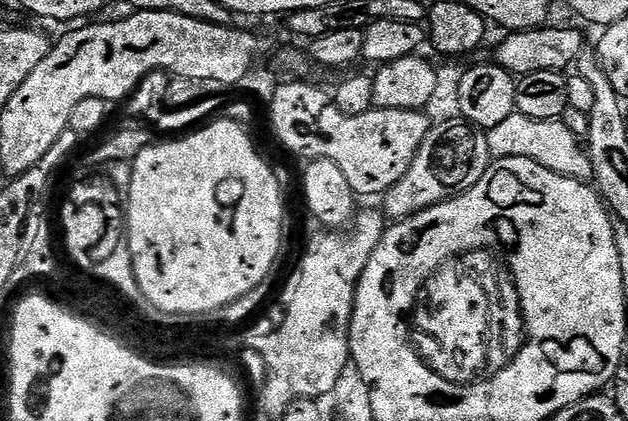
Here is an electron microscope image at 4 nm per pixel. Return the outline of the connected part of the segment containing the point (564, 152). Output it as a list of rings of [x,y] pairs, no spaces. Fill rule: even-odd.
[[[515,111],[509,118],[505,118],[505,122],[501,122],[501,126],[493,126],[487,132],[487,141],[495,160],[529,158],[545,166],[545,170],[553,170],[562,176],[584,182],[590,181],[595,176],[595,167],[591,164],[591,157],[588,156],[586,147],[563,120],[538,120]]]

